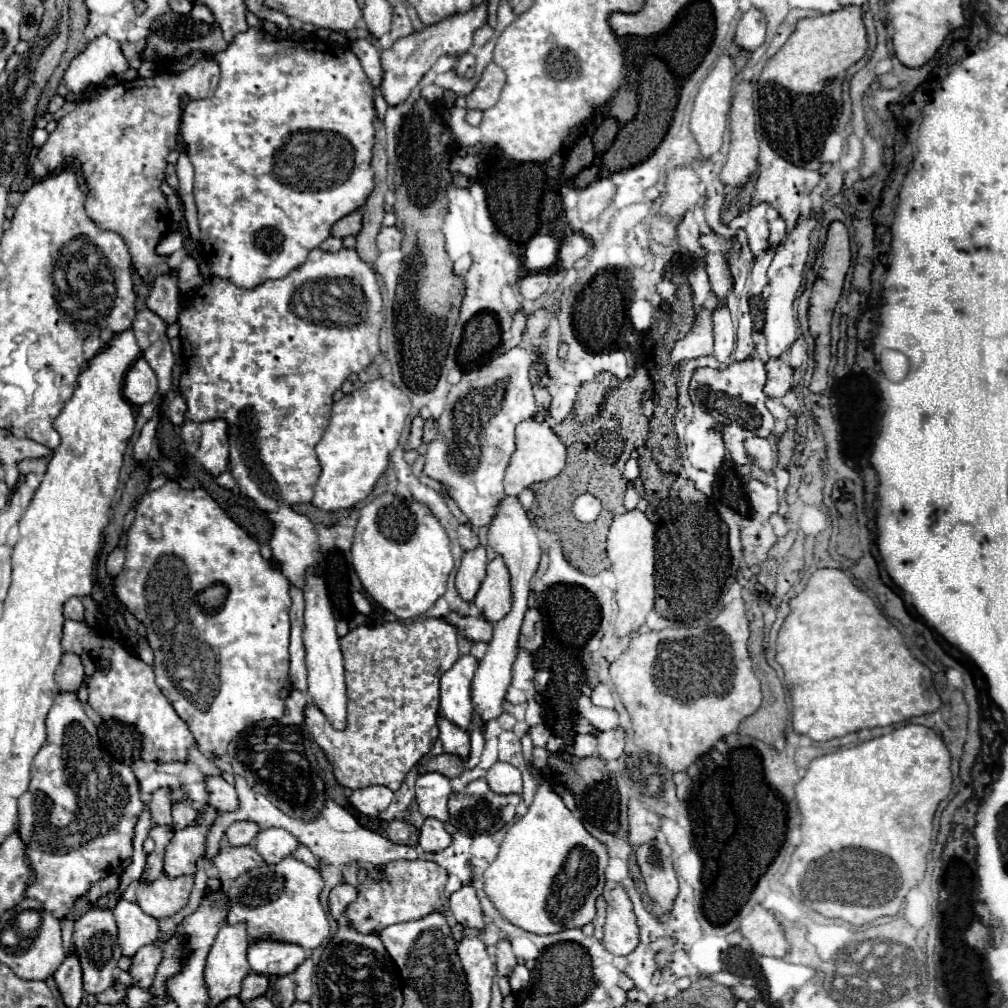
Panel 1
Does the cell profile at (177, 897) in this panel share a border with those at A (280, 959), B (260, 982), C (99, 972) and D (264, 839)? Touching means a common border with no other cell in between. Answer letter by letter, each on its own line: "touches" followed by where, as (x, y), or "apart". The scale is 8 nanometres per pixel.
A: apart
B: apart
C: apart
D: apart

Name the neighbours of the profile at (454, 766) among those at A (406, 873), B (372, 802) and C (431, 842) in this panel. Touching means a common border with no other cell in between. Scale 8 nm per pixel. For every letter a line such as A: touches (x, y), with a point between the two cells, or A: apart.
A: apart
B: apart
C: apart

